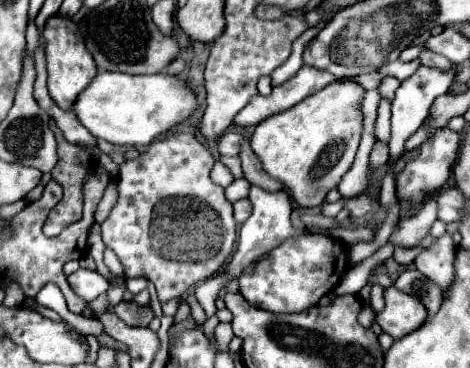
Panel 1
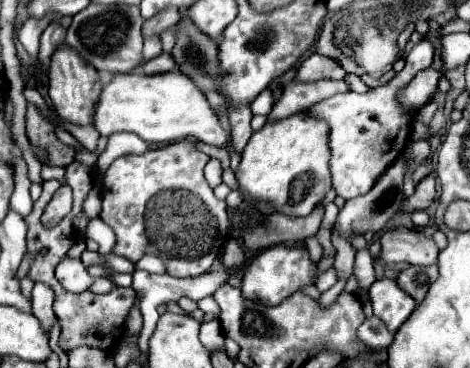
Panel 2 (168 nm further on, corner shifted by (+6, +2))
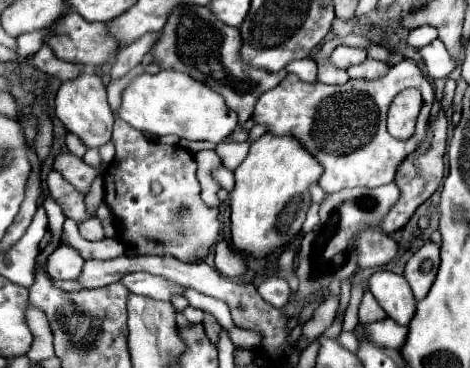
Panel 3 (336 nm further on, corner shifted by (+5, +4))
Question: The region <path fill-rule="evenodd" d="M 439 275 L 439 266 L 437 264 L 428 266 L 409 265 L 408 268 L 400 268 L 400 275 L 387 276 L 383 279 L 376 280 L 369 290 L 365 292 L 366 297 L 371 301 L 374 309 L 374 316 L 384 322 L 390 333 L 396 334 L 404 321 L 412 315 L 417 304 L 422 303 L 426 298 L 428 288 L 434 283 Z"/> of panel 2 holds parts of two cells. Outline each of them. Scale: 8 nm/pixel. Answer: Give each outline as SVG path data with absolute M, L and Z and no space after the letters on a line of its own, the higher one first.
M437 264L428 266L409 265L408 268L400 268L400 275L395 275L398 286L408 293L417 304L422 303L426 298L428 288L434 283L439 275Z
M394 276L389 277L376 280L365 295L371 301L375 318L382 320L390 333L396 334L417 303L398 286Z

